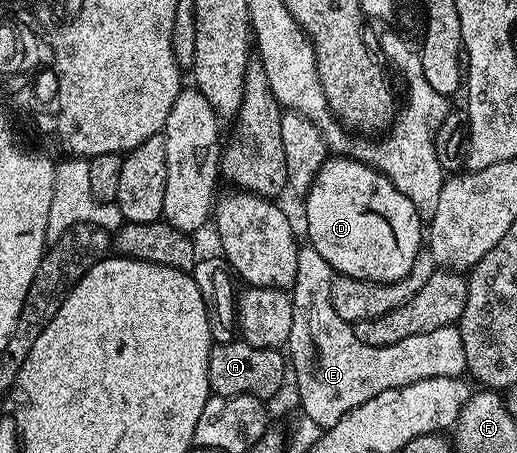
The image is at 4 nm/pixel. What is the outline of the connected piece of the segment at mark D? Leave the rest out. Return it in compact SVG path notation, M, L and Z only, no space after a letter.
M352 157L326 158L311 185L311 189L304 196L304 203L306 213L304 230L309 233L308 246L313 247L319 253L319 257L323 257L323 261L327 261L327 265L333 267L337 275L355 277L372 283L394 283L403 277L407 277L407 273L411 273L411 269L417 260L417 254L423 249L423 220L421 214L415 209L415 205L411 205L411 201L407 197L403 197L403 193L399 193L399 189L395 189L393 182L382 171L378 171L376 167L371 167L369 164L362 163L361 160Z

